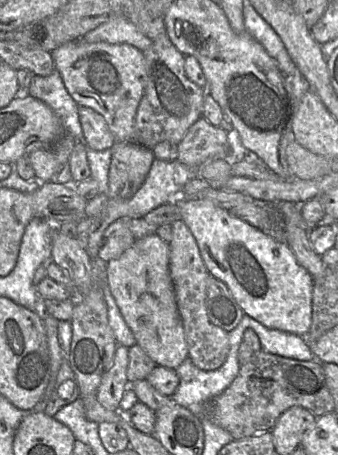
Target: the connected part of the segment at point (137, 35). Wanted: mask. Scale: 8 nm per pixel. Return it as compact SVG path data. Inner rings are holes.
M116 17L85 34L82 39L88 43L106 42L110 44L128 44L144 52L152 45L145 36L125 17Z

